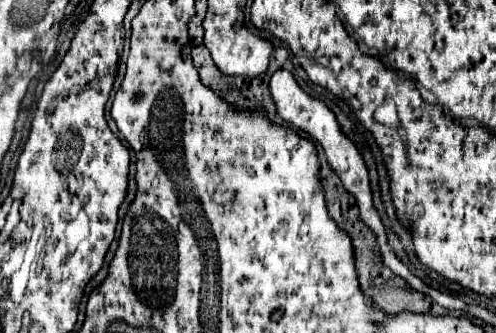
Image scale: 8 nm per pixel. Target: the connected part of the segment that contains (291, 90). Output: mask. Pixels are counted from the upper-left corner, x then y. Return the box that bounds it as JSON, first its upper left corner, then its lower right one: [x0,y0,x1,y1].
[270,69,466,311]

